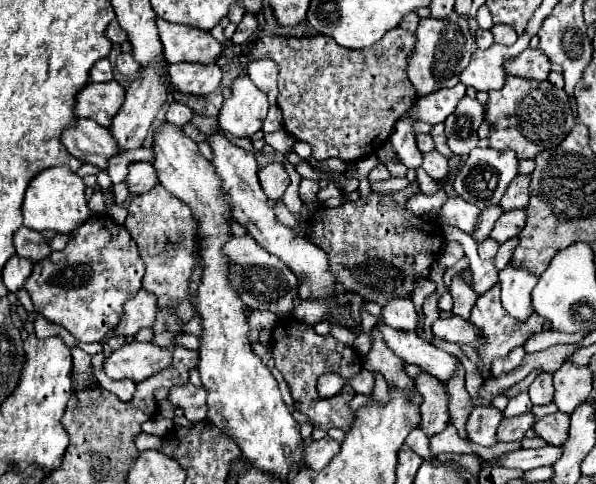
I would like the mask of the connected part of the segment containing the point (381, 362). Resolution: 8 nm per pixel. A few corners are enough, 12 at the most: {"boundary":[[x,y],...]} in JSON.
{"boundary":[[373,330],[373,348],[363,368],[377,370],[389,386],[413,388],[397,358]]}

